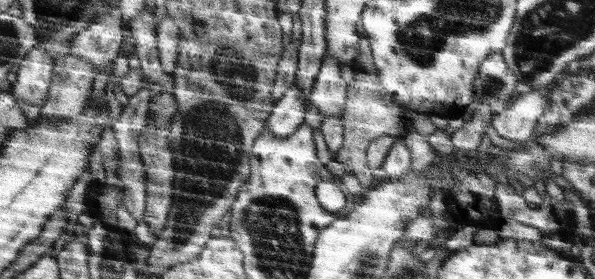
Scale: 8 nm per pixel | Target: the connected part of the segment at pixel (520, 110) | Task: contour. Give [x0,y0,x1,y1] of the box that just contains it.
[492,90,547,143]

